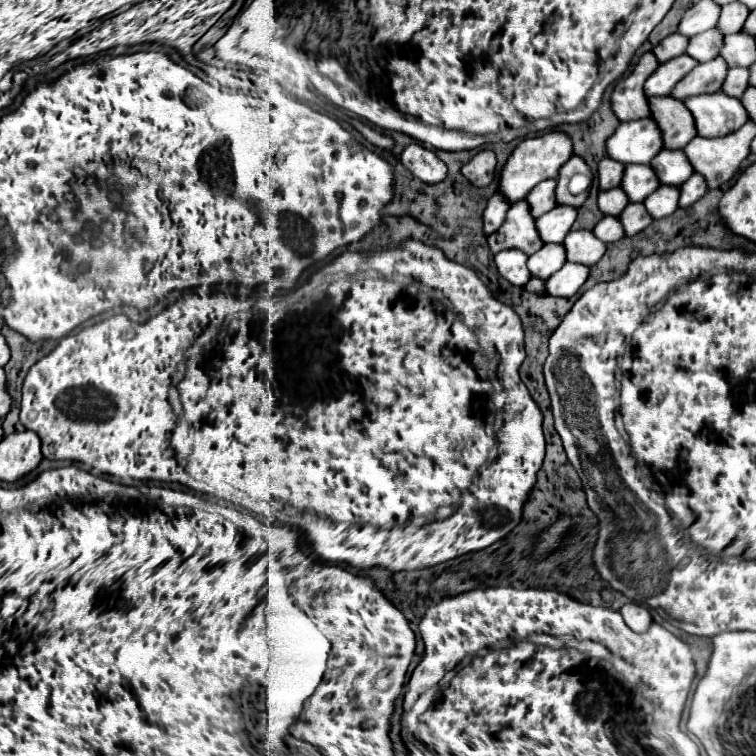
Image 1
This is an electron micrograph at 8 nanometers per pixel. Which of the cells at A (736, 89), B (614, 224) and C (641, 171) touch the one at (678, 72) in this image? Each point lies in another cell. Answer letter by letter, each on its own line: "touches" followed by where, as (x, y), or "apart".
A: apart
B: apart
C: apart

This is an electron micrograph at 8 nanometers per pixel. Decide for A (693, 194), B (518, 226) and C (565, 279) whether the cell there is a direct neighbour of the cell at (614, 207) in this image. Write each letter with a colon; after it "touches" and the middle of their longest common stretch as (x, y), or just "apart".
A: apart
B: apart
C: apart

